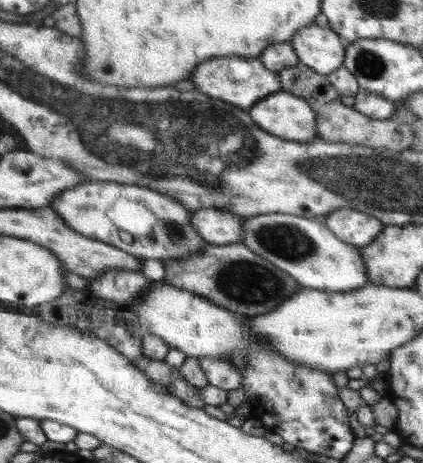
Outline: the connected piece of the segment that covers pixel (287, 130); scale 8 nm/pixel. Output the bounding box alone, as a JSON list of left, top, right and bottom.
[247,90,320,143]

